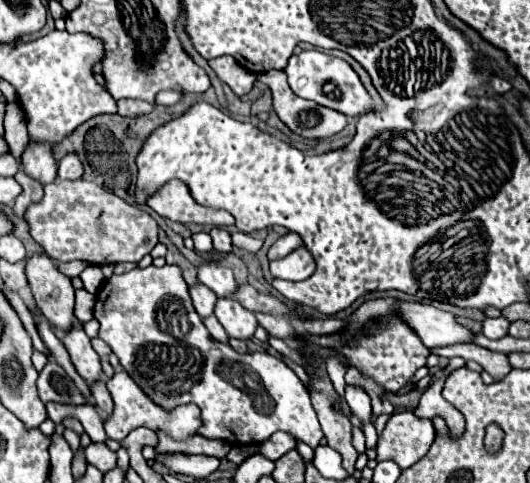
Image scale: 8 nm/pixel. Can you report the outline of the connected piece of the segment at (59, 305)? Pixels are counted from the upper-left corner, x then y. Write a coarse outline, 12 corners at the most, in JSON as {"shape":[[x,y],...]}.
{"shape":[[49,255],[27,259],[39,311],[57,335],[77,321],[71,279]]}

